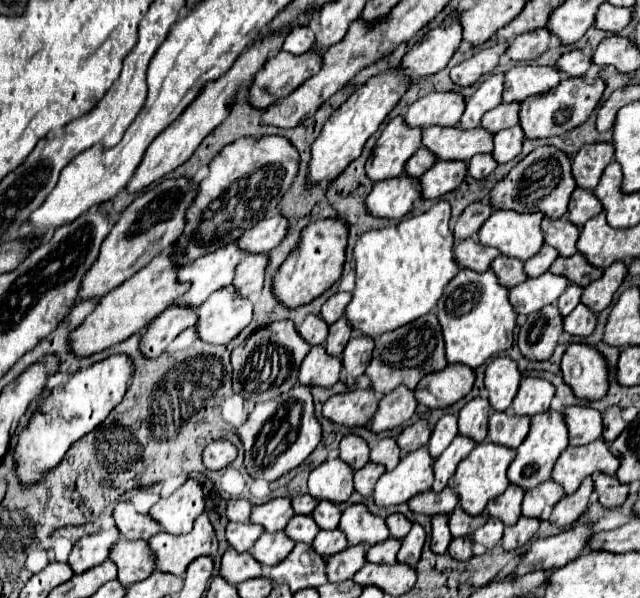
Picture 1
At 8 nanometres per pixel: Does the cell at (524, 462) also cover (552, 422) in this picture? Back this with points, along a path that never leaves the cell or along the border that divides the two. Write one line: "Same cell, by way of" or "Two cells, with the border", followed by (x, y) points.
Same cell, by way of (537, 452)

